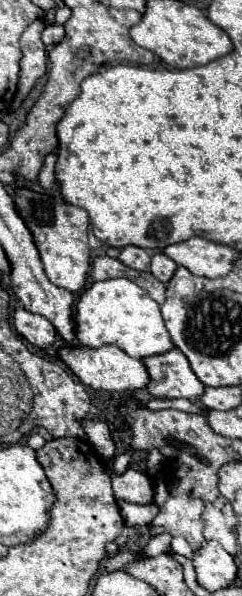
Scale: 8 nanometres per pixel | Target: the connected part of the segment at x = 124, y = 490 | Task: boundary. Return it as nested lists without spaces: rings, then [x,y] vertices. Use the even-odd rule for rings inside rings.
[[[131,468],[121,476],[111,472],[111,480],[117,498],[129,500],[133,504],[153,504],[155,482],[145,472],[131,470]]]

